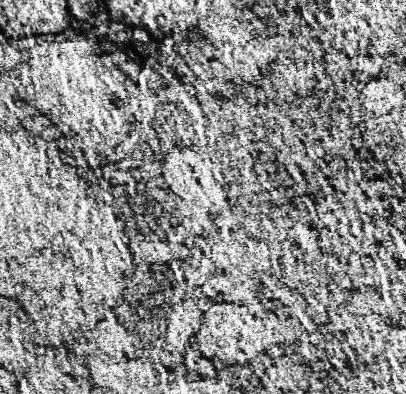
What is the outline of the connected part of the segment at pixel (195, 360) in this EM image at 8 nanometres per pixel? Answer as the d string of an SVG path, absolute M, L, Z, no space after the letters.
M190 347L186 353L186 367L188 367L188 371L192 373L192 375L196 375L196 377L216 377L216 373L218 373L218 369L216 369L216 363L214 363L214 359L208 359L208 357L204 357L198 349L194 349L194 347Z

